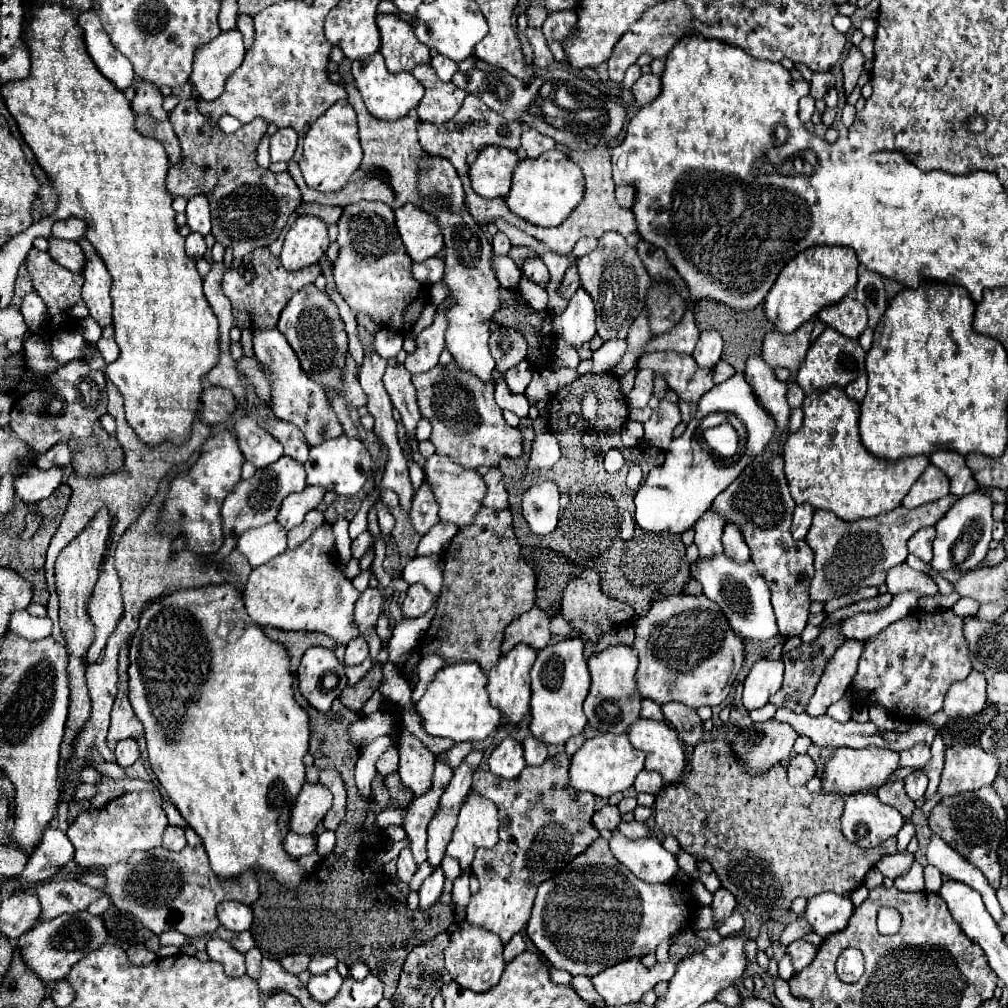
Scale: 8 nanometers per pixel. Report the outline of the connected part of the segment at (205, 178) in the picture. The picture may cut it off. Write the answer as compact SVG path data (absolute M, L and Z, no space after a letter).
M192 99L180 101L168 119L182 147L180 163L168 169L168 191L174 197L182 195L186 199L196 193L208 197L212 209L212 235L224 247L232 249L232 263L240 263L254 249L268 247L276 241L288 217L302 203L302 197L290 173L270 173L256 163L256 147L266 133L268 121L254 119L228 135L204 119Z

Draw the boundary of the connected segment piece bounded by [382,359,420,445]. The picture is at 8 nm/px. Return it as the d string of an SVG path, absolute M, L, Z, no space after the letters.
M390 359L382 383L392 399L392 405L400 411L400 417L406 429L406 443L410 445L416 439L416 425L420 421L416 391L414 391L414 385L410 383L410 373L404 369L404 365L398 365L396 359Z

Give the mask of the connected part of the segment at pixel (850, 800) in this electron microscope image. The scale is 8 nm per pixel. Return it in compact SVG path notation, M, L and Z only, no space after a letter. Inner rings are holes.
M872 793L844 797L842 833L858 847L876 847L896 835L904 825L904 817L890 805L884 805Z

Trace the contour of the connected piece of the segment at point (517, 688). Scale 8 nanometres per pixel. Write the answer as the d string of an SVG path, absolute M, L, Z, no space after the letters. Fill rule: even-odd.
M520 643L512 651L502 655L496 667L492 667L488 673L486 691L490 695L490 703L496 705L512 723L518 723L530 711L530 669L536 661L536 655L538 651L534 647L526 647L524 643Z

